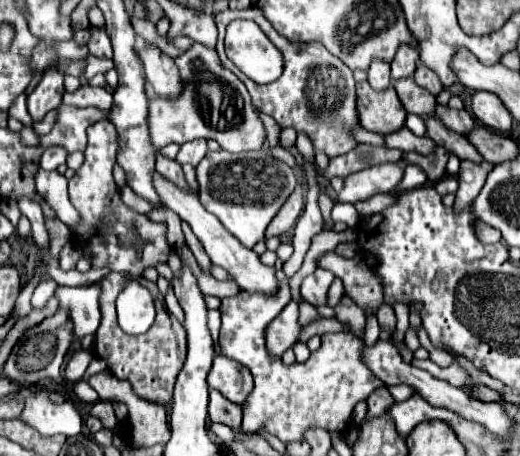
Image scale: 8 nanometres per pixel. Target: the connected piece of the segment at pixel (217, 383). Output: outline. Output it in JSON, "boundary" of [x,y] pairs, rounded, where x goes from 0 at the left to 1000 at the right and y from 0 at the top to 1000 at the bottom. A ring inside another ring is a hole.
{"boundary":[[[413,781],[398,838],[406,851],[421,855],[433,873],[440,873],[452,886],[463,886],[487,855],[483,816],[460,803],[452,789],[440,789],[429,781]]]}

